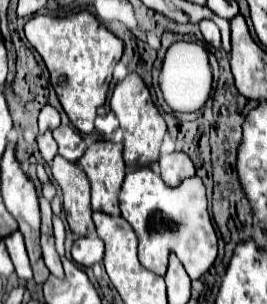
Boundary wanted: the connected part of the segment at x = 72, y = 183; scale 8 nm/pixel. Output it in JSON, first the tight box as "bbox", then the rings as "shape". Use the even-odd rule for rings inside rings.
{"bbox":[51,155,95,235],"shape":[[[61,155],[51,161],[51,175],[63,189],[63,209],[71,231],[75,235],[95,235],[91,221],[91,197],[89,181],[83,169]]]}

